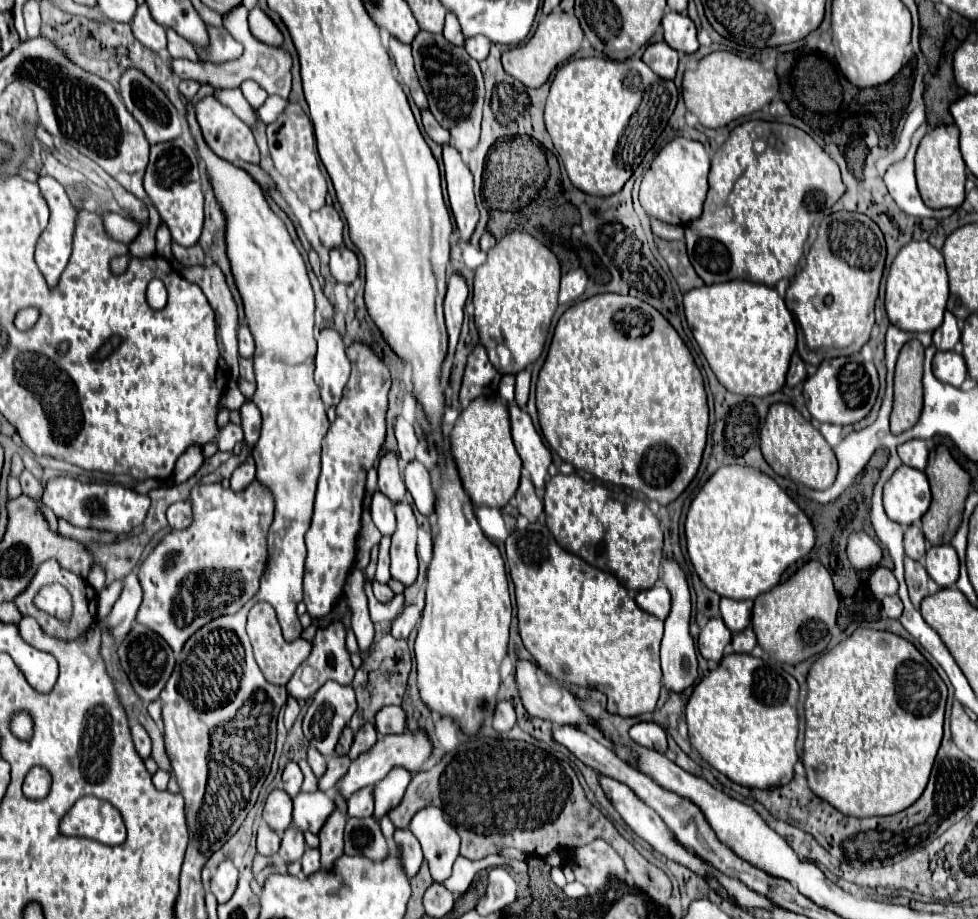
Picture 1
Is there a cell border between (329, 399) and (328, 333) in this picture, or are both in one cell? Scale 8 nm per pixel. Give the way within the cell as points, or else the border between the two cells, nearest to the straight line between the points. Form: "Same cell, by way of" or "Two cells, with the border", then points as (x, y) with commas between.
Same cell, by way of (327, 397)

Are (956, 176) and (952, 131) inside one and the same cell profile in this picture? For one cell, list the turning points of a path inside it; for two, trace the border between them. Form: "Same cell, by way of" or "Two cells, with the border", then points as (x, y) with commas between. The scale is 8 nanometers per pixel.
Same cell, by way of (950, 169)

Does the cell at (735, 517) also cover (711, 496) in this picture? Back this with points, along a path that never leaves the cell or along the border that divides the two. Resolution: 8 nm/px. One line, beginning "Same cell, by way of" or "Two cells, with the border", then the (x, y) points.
Same cell, by way of (728, 502)

